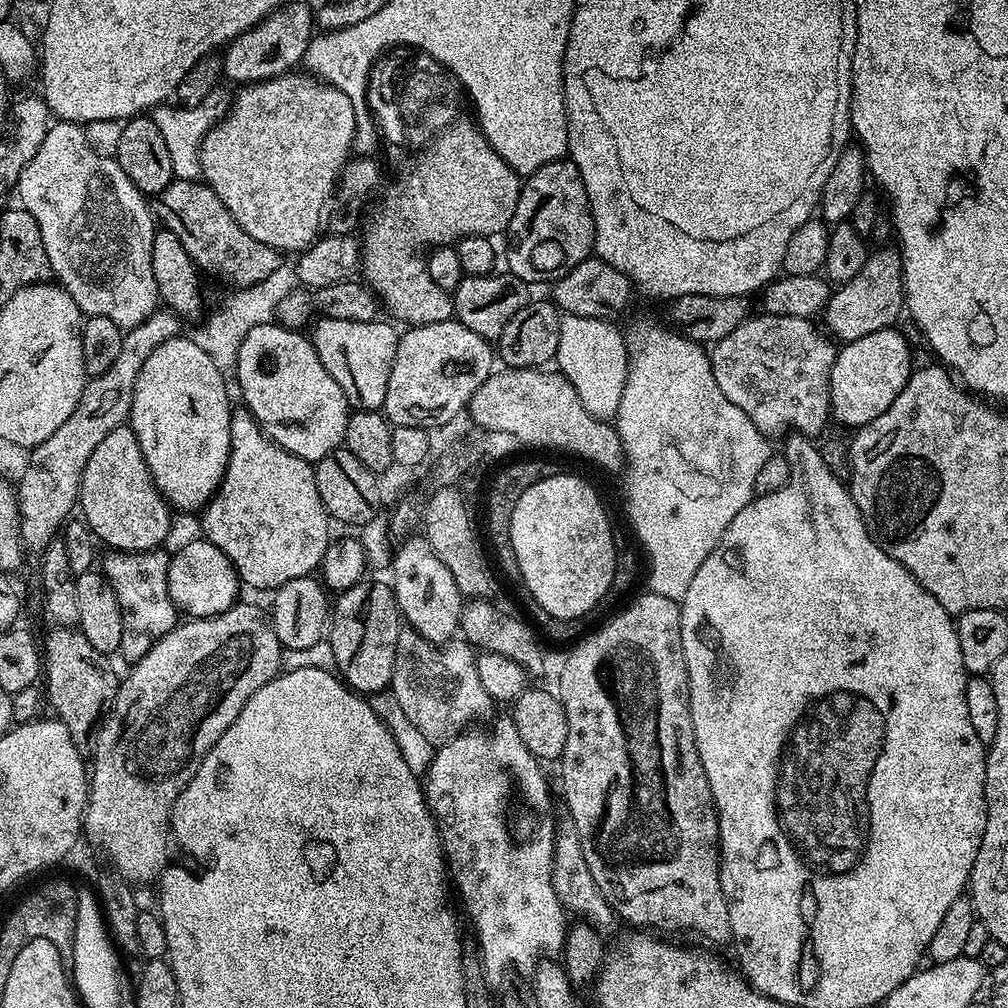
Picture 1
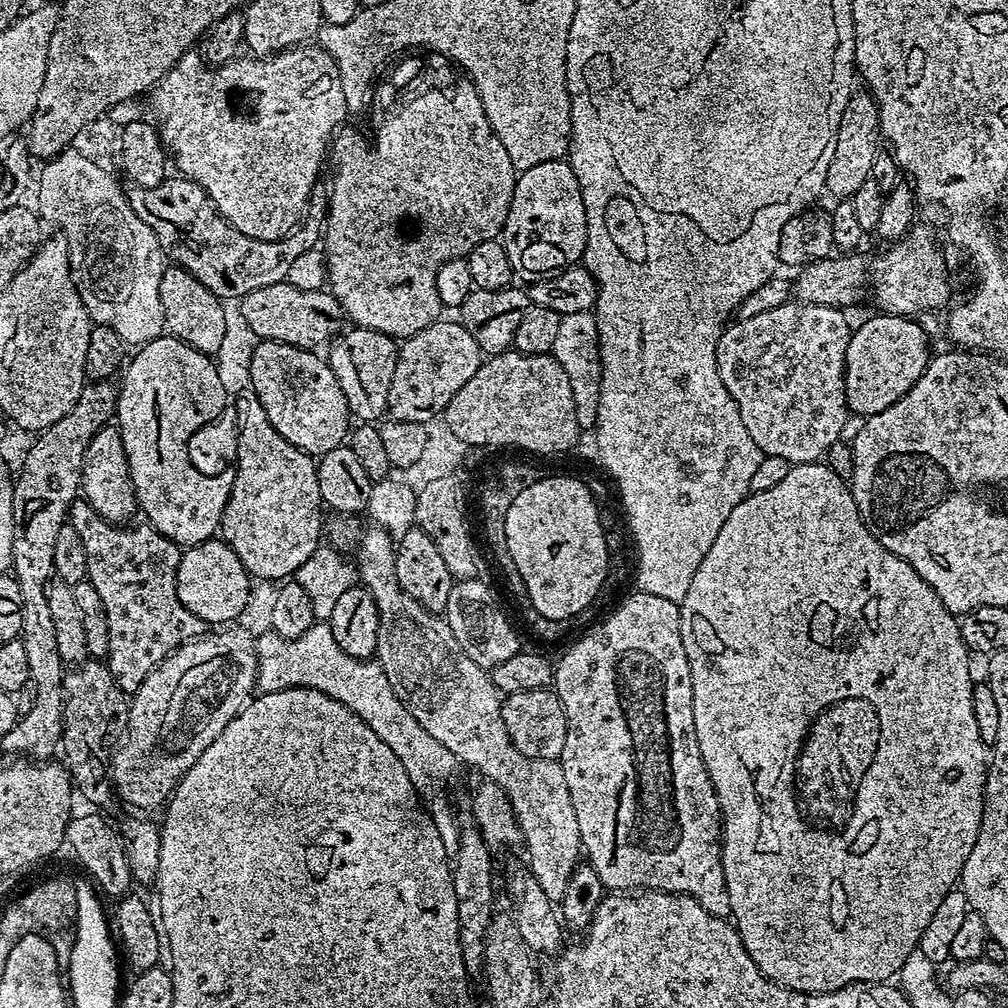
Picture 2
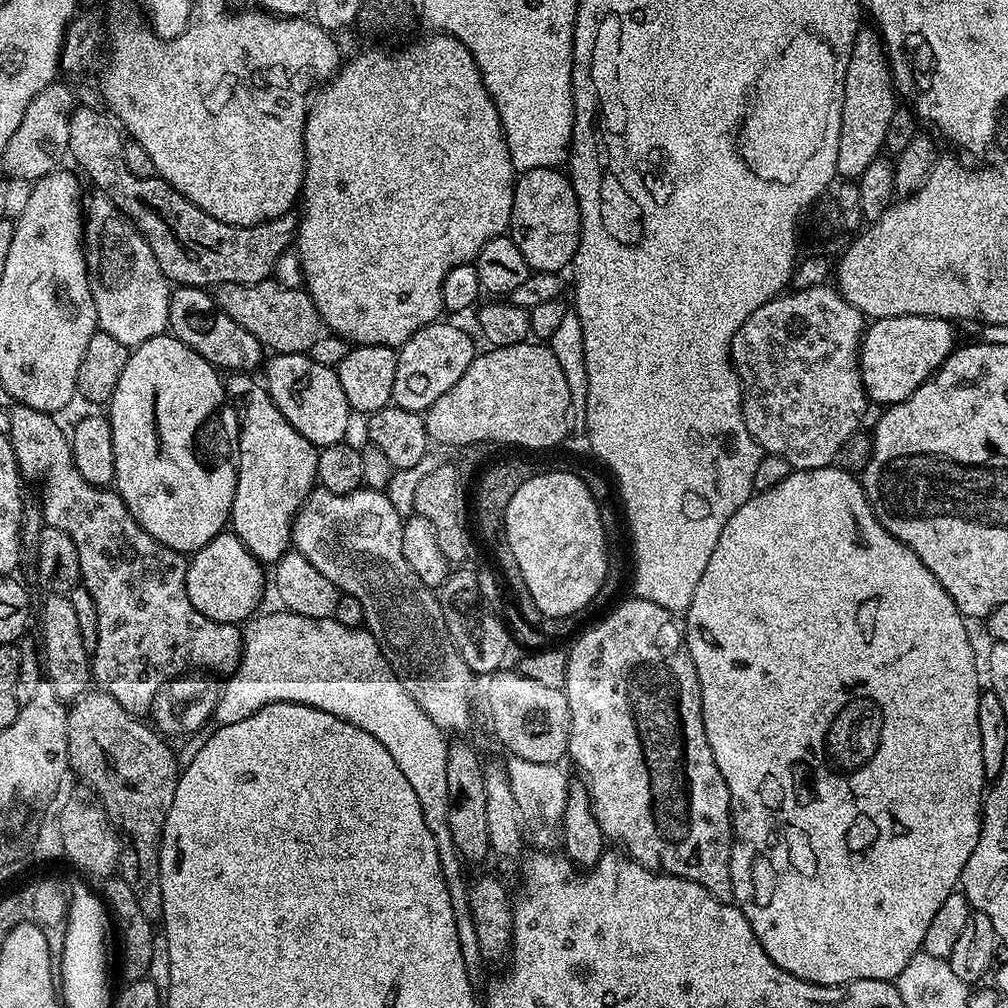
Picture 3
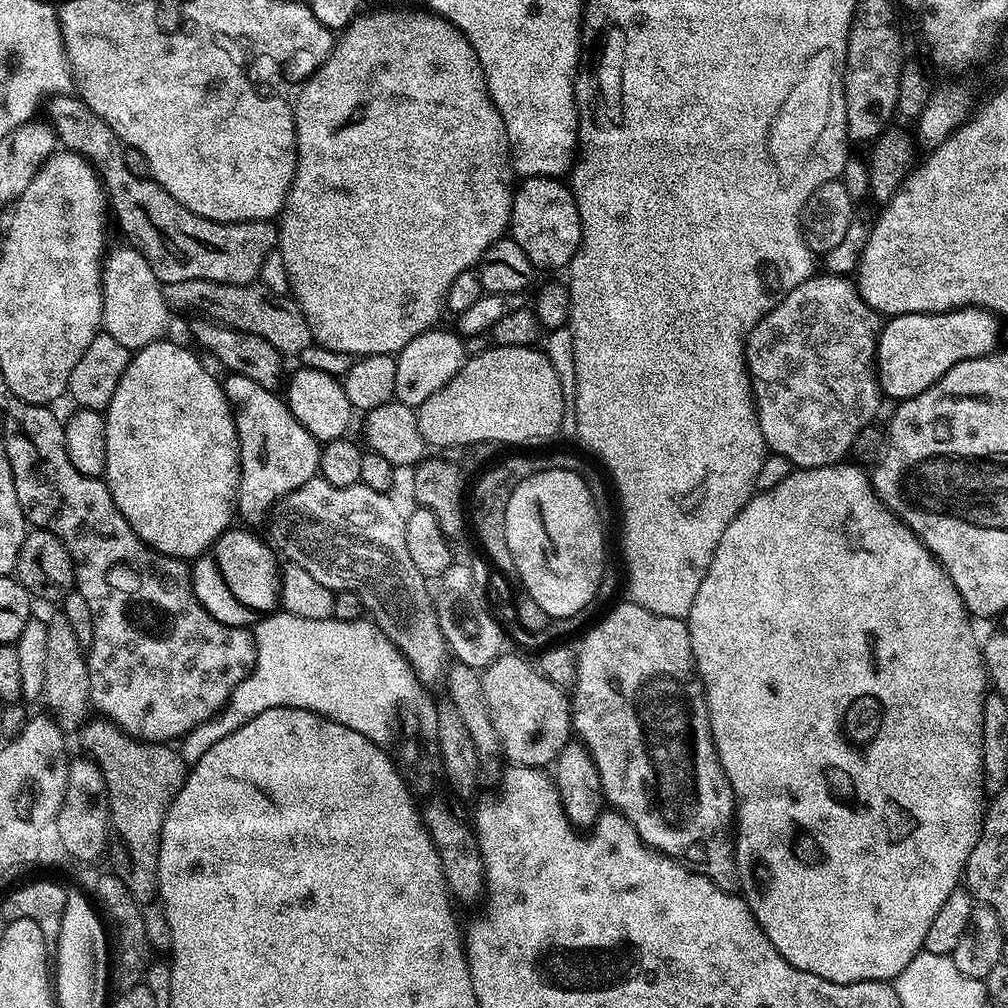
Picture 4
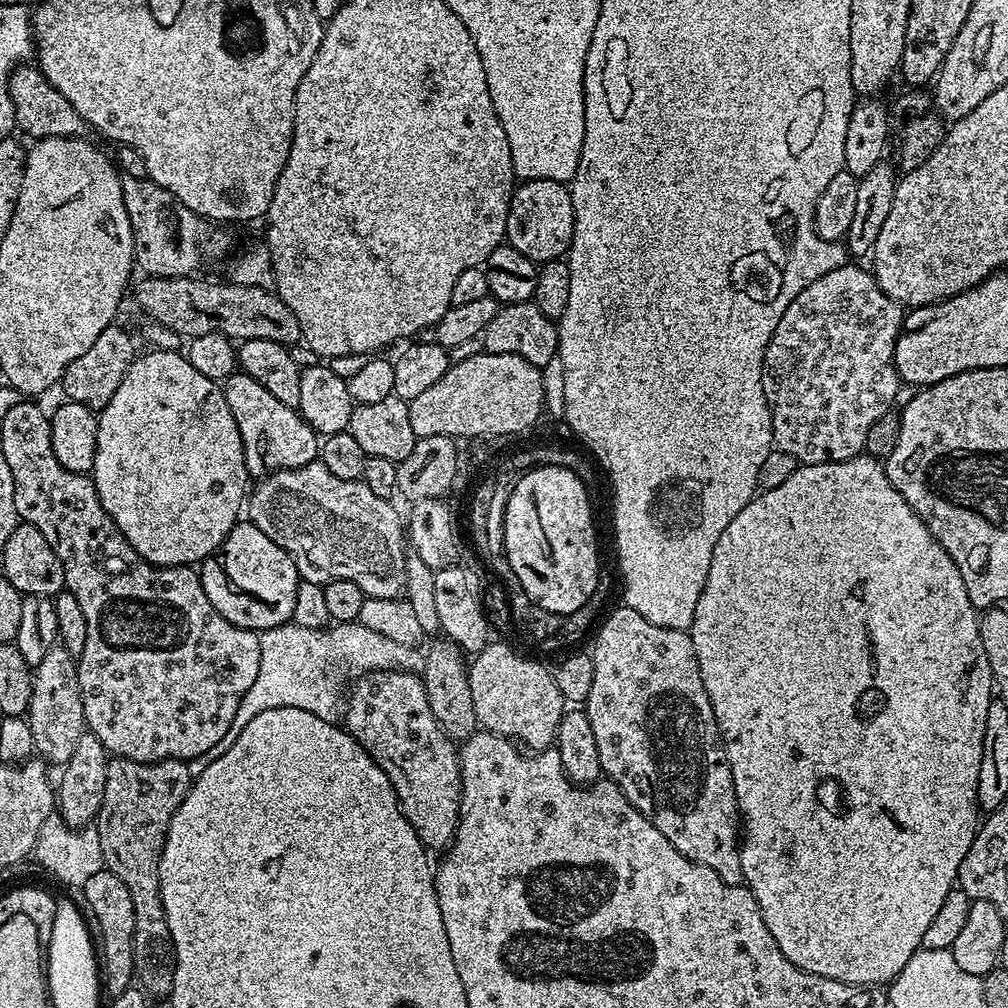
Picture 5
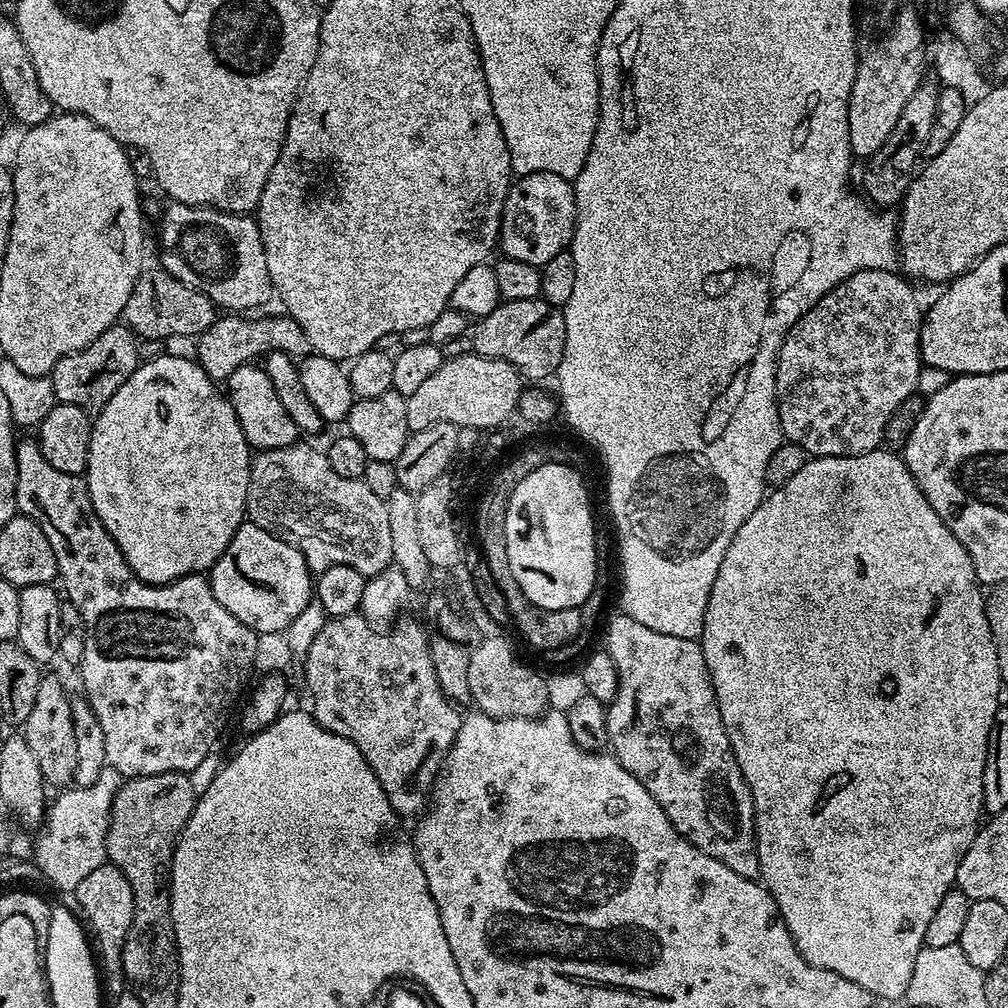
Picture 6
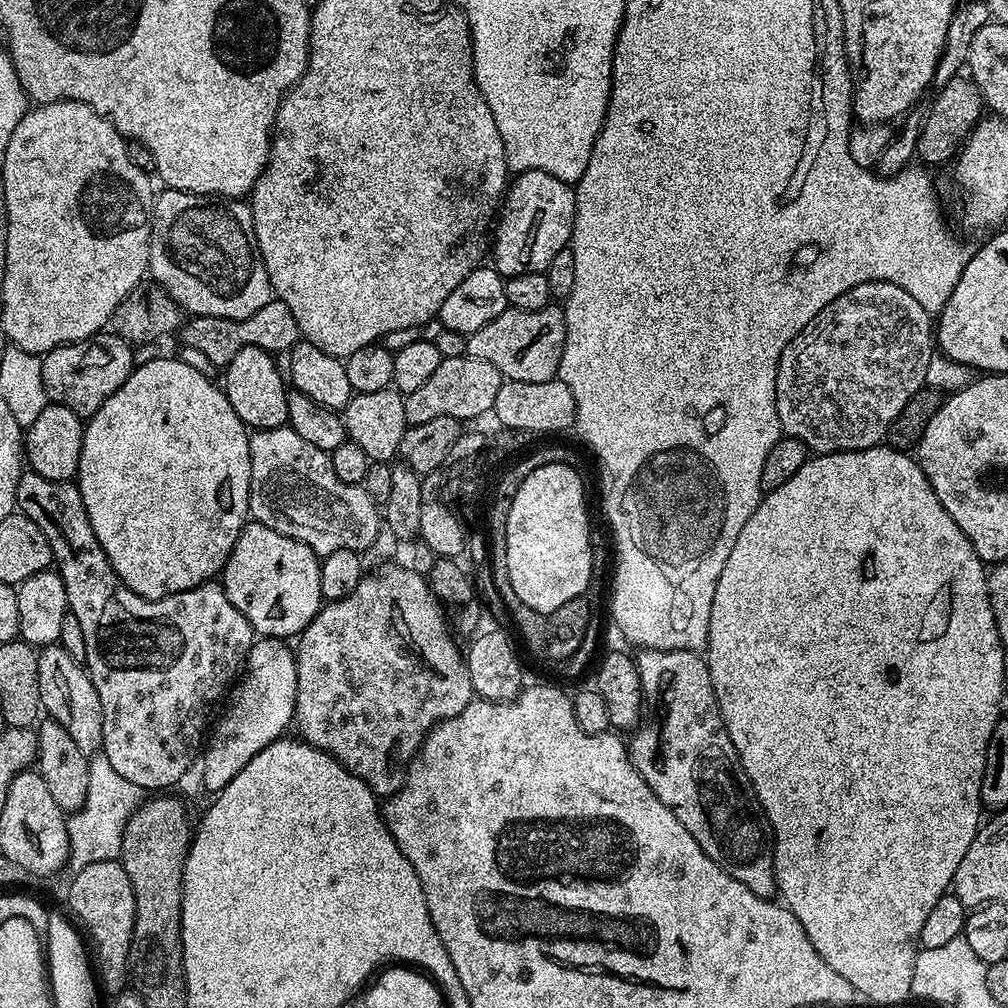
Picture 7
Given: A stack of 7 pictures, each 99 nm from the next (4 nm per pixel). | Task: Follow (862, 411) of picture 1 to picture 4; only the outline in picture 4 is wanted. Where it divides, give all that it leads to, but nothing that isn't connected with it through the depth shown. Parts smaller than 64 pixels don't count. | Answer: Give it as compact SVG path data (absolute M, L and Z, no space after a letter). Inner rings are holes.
M956 308L953 312L907 312L905 316L891 317L881 327L880 341L876 344L876 379L880 381L880 391L885 396L898 401L909 400L922 390L934 386L958 362L970 358L988 356L997 351L996 339L1000 336L1001 321L985 308Z

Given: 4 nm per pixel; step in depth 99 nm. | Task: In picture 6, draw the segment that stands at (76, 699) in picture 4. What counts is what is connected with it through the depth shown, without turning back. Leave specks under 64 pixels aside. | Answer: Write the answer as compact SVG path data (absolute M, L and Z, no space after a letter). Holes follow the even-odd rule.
M41 675L38 699L30 710L30 718L22 725L24 741L30 746L45 781L52 780L59 786L71 785L74 781L74 766L77 765L76 743L74 742L74 718L72 700L64 689L64 684L56 676Z

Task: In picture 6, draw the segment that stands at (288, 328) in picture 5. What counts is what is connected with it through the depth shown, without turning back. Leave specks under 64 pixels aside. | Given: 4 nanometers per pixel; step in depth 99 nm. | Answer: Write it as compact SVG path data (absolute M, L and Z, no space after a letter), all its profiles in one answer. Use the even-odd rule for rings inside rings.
M148 266L136 280L134 290L124 307L122 320L144 341L168 340L171 336L199 338L217 318L218 309L210 298L186 286L186 282L178 282L178 278L171 276L165 268Z

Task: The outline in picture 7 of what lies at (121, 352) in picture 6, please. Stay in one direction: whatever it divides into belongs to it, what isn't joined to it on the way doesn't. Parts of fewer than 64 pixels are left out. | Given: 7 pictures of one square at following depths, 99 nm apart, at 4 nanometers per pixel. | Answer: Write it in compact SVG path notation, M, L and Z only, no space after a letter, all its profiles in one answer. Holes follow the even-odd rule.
M101 330L96 335L73 344L63 344L43 353L40 374L45 394L53 404L61 404L81 418L91 418L96 411L126 382L134 367L133 345L111 330Z

